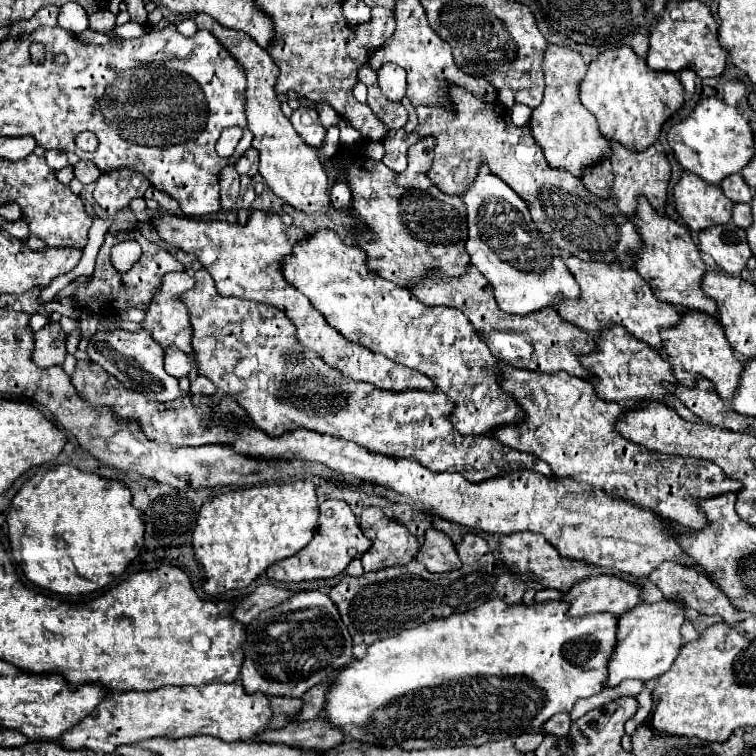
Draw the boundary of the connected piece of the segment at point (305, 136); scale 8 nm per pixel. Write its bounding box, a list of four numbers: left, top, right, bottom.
[291,107,325,147]

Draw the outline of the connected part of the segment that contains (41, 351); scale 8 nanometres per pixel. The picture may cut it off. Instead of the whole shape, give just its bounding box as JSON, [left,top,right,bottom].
[33,321,65,369]

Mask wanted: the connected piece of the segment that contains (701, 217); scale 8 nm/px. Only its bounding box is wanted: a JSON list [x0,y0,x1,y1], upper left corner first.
[673,173,733,231]

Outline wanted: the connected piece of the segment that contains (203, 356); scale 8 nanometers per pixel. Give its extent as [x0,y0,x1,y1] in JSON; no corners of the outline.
[179,269,553,483]

